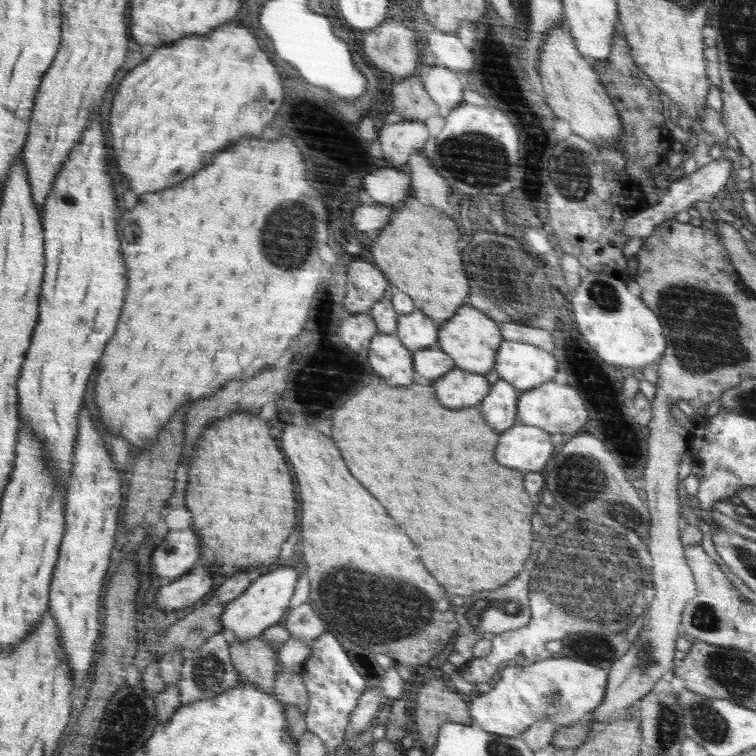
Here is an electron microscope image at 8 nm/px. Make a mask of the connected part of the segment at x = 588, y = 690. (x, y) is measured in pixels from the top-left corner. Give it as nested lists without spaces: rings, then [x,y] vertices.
[[[550,658],[527,667],[520,664],[503,666],[492,683],[492,688],[487,693],[480,693],[472,698],[470,710],[474,725],[491,734],[504,737],[521,736],[530,726],[537,725],[538,721],[544,719],[554,721],[554,727],[558,731],[562,727],[572,727],[590,715],[590,712],[604,700],[608,682],[609,676],[605,668],[572,658]]]

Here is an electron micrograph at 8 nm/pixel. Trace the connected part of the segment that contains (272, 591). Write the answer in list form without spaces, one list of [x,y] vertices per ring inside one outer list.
[[[279,566],[276,570],[259,576],[238,598],[226,604],[226,609],[220,615],[222,630],[233,632],[238,642],[248,642],[251,638],[260,637],[269,626],[280,620],[280,616],[284,616],[286,608],[290,606],[296,582],[298,572],[286,566]]]

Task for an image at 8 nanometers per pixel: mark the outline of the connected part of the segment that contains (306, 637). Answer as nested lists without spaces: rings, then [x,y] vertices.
[[[302,604],[291,610],[285,621],[285,628],[289,630],[291,637],[306,644],[311,645],[321,634],[324,634],[322,620],[308,604]]]

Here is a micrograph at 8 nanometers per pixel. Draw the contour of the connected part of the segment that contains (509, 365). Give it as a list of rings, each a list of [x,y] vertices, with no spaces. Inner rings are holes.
[[[522,341],[501,342],[496,358],[498,378],[512,383],[519,392],[537,389],[552,380],[558,362],[541,347]]]

